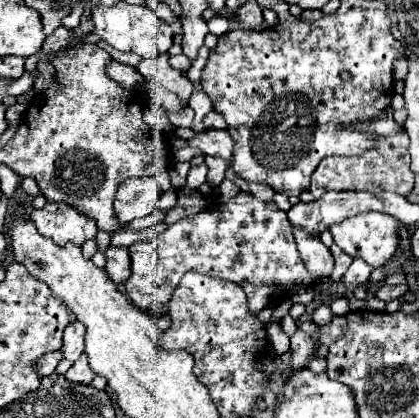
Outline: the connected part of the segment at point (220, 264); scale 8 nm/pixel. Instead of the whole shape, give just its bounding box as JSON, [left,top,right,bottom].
[124,193,310,315]

